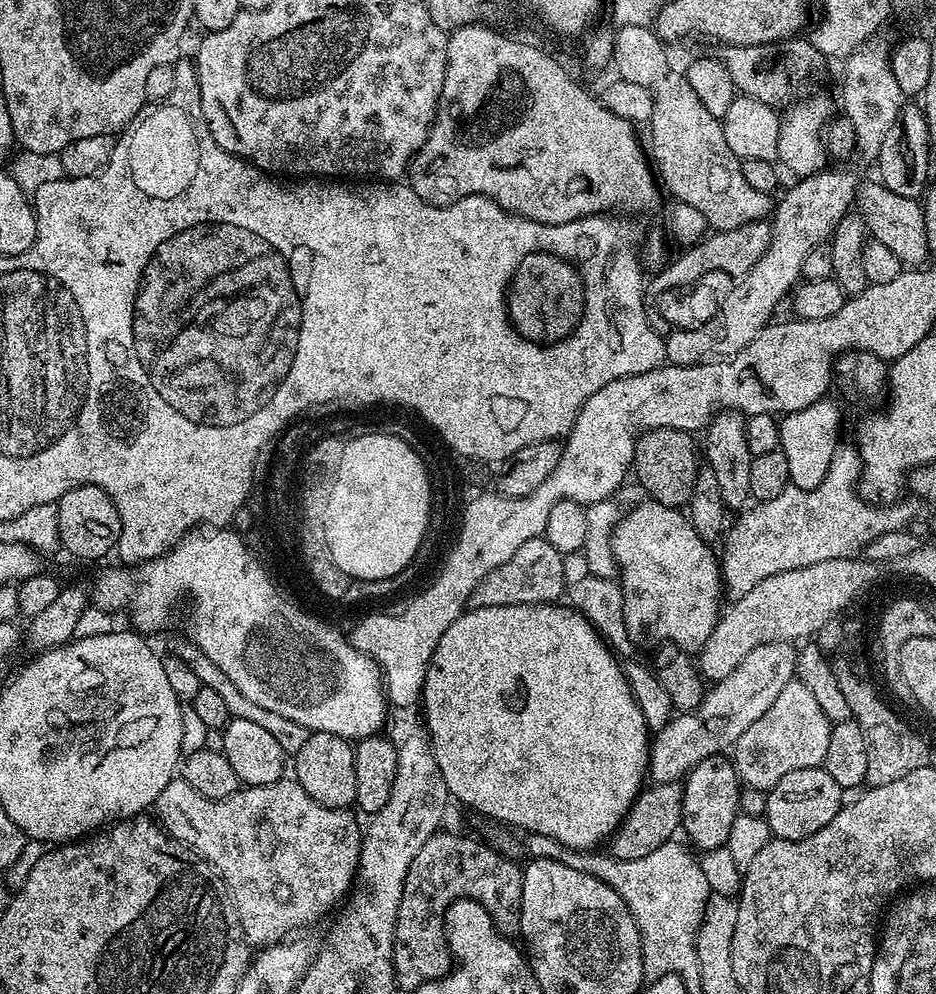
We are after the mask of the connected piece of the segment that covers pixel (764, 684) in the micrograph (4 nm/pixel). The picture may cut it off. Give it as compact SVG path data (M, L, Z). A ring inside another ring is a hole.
M770 642L750 650L726 678L715 681L705 691L697 711L673 715L667 726L651 737L647 775L658 784L674 784L683 781L698 762L727 753L750 725L770 710L786 682L795 677L796 654L797 649L788 642Z

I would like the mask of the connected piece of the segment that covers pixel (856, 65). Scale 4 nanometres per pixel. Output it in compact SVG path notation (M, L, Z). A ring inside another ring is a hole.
M880 38L866 41L857 52L850 54L843 61L844 85L840 88L840 100L844 103L842 115L850 119L857 134L856 151L864 155L869 162L875 161L882 150L882 138L886 138L886 130L894 124L900 109L906 103L903 90L898 81L892 77L889 45L884 45Z

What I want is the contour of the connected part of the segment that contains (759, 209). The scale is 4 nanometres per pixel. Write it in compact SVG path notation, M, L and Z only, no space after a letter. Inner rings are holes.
M620 26L615 29L616 36L611 37L611 67L616 67L615 75L626 82L638 82L638 86L646 86L652 92L654 110L650 121L652 128L652 148L650 144L650 160L658 173L661 185L673 197L673 201L694 206L702 218L706 218L709 229L725 232L738 226L746 226L755 220L763 220L773 211L774 200L767 192L754 190L746 182L740 169L740 159L726 146L726 138L721 121L702 106L702 101L694 95L687 75L683 71L675 72L668 56L664 53L665 41L656 35L651 27Z

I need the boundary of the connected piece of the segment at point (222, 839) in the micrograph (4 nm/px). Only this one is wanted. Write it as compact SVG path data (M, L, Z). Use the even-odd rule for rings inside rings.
M173 778L158 794L154 811L160 827L173 840L188 845L224 881L232 905L236 907L244 937L256 950L289 939L299 933L296 932L299 928L326 915L338 900L343 901L349 895L358 876L362 828L356 825L355 818L351 816L353 813L347 808L322 806L310 798L300 784L288 778L279 784L241 787L240 791L227 796L225 800L206 798L198 794L190 782Z

